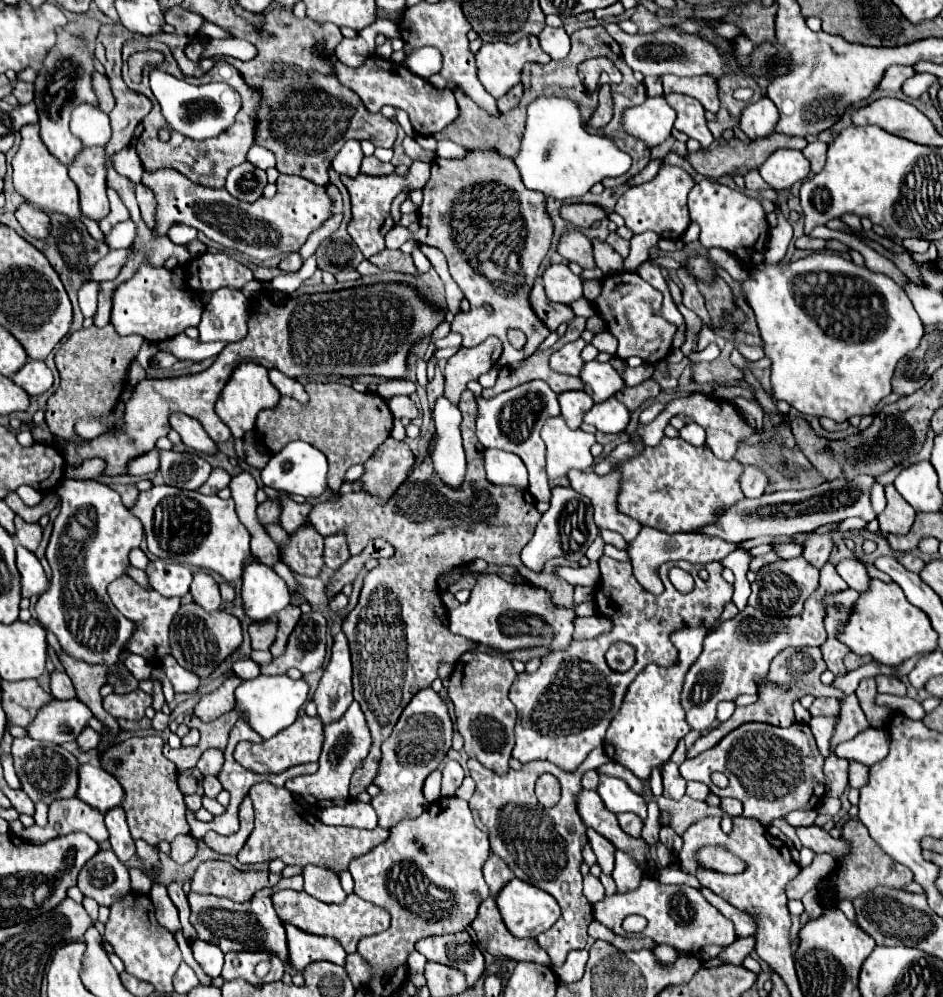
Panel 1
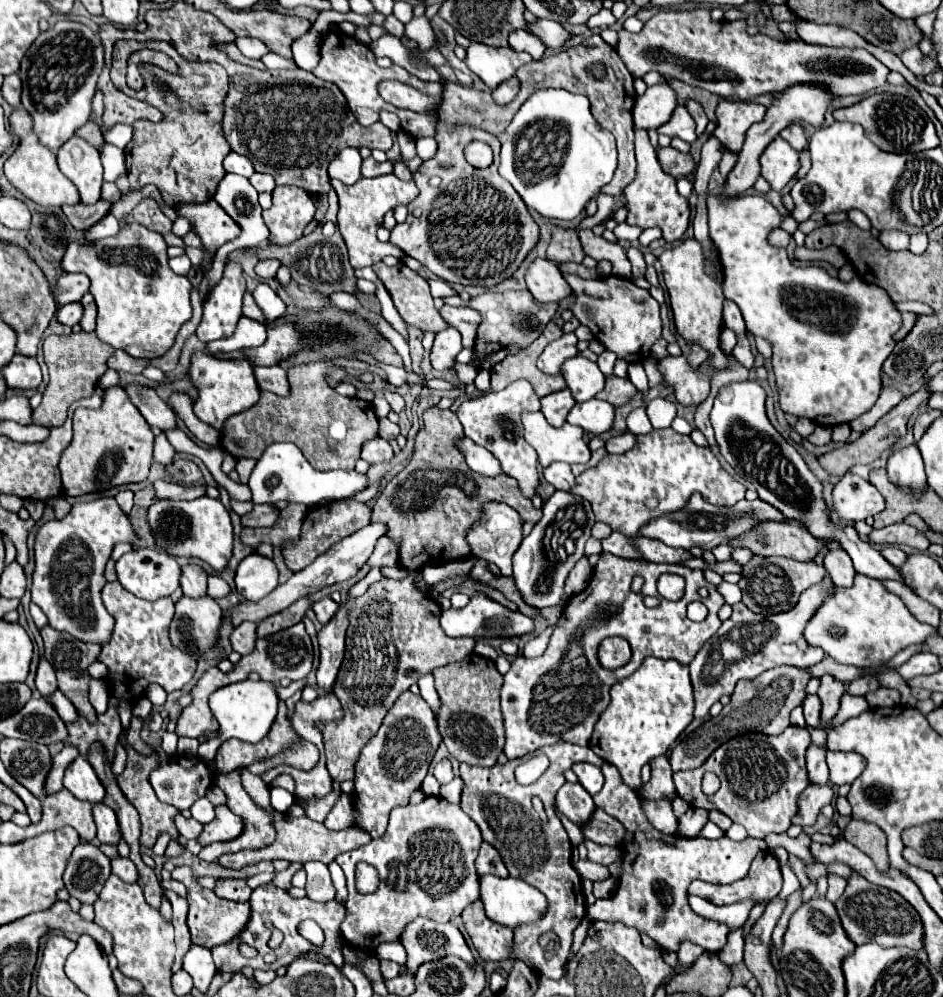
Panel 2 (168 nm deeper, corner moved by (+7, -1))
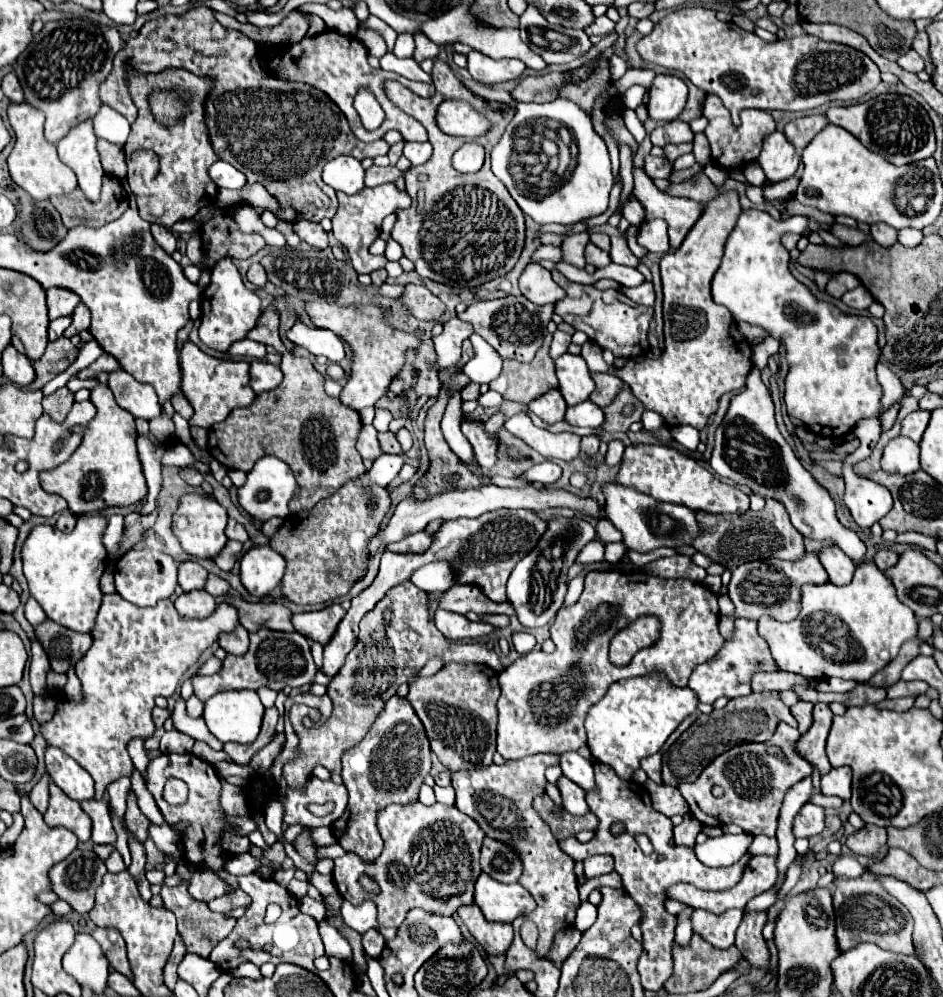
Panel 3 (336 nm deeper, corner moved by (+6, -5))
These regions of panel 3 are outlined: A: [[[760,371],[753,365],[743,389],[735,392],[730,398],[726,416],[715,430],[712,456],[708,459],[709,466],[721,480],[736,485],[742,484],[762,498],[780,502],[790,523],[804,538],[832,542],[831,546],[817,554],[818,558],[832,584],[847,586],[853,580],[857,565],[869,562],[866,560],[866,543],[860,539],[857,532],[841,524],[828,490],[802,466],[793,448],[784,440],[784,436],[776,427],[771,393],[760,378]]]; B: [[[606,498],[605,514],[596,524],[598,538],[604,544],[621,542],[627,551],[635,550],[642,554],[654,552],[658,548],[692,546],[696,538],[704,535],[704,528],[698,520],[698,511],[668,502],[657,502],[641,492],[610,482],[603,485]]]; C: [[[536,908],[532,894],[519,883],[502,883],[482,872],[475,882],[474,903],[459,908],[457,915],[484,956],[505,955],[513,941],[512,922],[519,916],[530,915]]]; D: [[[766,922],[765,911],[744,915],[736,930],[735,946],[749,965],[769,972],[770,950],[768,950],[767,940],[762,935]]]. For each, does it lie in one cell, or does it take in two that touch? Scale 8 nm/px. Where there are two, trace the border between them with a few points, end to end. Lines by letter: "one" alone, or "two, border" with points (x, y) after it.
A: two, border (831, 545), (839, 547), (857, 564)
B: two, border (607, 517), (621, 533), (621, 541)
C: two, border (474, 903), (490, 921), (511, 924)
D: one

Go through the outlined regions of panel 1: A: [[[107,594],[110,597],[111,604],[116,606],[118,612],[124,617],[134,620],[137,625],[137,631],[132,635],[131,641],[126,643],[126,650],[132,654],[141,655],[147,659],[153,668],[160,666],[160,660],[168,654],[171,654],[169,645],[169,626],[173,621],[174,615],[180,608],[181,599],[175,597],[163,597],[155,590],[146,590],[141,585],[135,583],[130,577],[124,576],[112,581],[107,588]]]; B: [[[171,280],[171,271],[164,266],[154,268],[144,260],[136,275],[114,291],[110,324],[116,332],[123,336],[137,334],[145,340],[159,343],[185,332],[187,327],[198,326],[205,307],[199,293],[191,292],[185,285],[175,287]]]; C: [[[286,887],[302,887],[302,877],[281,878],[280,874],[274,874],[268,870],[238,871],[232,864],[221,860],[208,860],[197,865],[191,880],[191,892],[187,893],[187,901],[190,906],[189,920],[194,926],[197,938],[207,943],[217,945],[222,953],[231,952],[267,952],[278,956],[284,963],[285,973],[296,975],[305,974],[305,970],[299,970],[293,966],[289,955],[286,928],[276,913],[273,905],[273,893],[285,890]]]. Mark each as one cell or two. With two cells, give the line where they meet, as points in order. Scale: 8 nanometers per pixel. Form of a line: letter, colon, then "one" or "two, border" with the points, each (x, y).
A: one
B: one
C: two, border (280, 877), (276, 884), (259, 889), (245, 901), (237, 901), (215, 894), (191, 892)

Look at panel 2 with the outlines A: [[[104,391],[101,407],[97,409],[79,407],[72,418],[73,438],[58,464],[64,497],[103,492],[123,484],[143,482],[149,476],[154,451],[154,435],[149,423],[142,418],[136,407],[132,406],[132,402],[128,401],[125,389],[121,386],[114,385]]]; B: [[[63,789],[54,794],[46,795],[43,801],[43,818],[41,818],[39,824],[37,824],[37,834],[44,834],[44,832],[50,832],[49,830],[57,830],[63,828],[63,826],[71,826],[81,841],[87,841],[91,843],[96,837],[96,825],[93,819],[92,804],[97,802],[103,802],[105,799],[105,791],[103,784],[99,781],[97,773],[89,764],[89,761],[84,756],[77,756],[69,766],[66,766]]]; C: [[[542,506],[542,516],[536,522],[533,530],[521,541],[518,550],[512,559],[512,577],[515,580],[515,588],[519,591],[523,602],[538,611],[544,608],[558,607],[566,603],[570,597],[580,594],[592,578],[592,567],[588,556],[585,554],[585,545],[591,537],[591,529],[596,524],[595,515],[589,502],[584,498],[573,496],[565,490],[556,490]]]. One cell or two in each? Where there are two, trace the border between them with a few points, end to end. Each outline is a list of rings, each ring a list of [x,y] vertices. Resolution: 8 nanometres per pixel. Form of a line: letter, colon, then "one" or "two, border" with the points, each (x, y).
A: one
B: two, border (63, 787), (68, 789), (77, 798), (88, 801), (91, 804)
C: two, border (583, 556), (574, 564), (564, 581), (563, 589), (569, 597)

